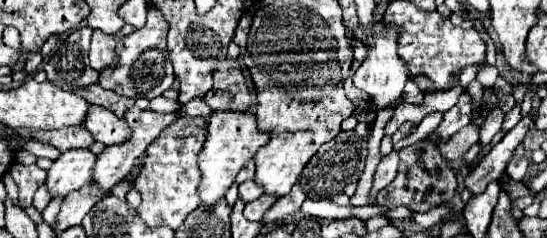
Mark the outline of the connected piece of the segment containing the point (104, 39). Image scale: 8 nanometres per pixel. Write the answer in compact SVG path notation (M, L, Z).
M124 25L122 31L114 33L114 35L108 35L108 33L102 33L102 31L94 31L92 35L92 43L90 43L90 67L96 69L96 71L102 71L104 67L116 63L118 55L116 55L116 43L130 35L134 31L134 27L130 25Z

